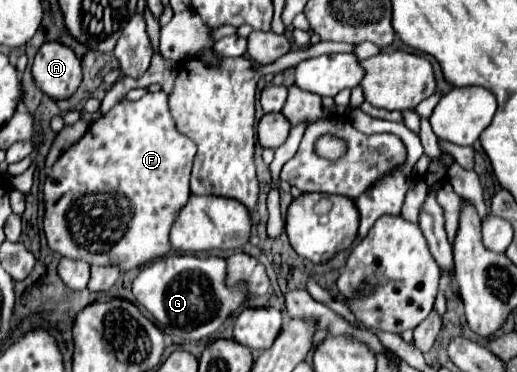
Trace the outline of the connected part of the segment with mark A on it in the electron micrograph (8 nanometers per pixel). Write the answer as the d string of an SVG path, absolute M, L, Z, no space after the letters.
M57 41L41 45L31 73L35 87L57 101L69 99L81 85L81 61L69 47Z

